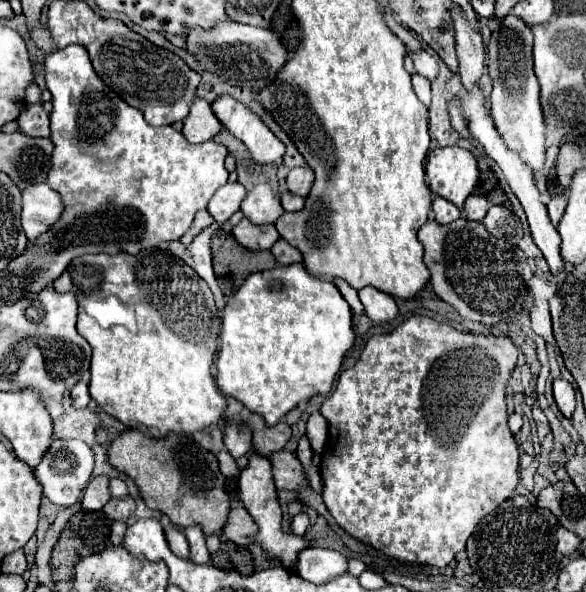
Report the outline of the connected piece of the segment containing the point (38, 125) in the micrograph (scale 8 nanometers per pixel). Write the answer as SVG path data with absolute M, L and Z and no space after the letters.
M27 104L19 114L19 130L27 136L49 136L49 114L41 108L41 104Z

